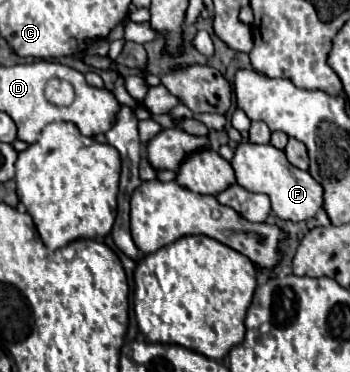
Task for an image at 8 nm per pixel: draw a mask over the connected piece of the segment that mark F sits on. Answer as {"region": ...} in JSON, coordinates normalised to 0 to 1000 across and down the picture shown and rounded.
{"region":[[[686,384],[657,433],[669,454],[674,492],[720,519],[754,519],[771,530],[777,573],[800,589],[823,594],[874,594],[920,562],[920,503],[886,476],[880,460],[863,460],[817,427],[811,406],[783,390],[731,390],[731,384]]]}

